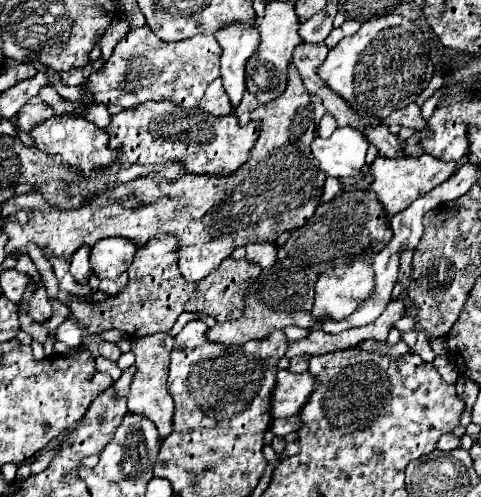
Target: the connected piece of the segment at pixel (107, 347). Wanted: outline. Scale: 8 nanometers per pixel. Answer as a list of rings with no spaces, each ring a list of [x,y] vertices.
[[[102,342],[102,344],[98,346],[98,354],[104,356],[104,358],[108,358],[108,360],[114,360],[114,362],[120,358],[118,346],[116,346],[116,344],[110,344],[110,342]]]

